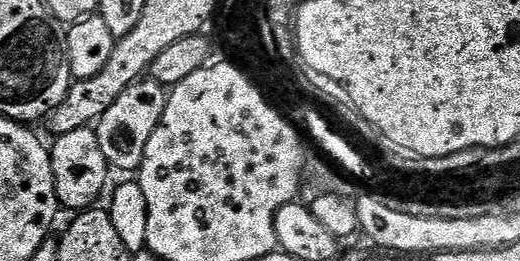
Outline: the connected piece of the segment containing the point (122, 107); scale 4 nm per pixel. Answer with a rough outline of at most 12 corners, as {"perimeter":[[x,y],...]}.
{"perimeter":[[140,79],[94,126],[112,170],[131,175],[168,90]]}

